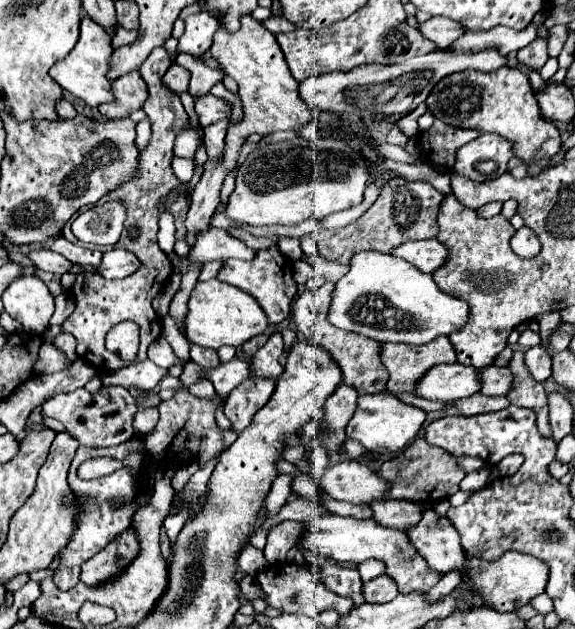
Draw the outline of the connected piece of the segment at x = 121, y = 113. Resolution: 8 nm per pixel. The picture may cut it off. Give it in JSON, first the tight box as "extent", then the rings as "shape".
{"extent":[99,71,147,119],"shape":[[[131,71],[129,75],[115,79],[111,91],[115,95],[115,101],[99,105],[99,113],[107,119],[127,117],[129,111],[141,109],[141,105],[147,101],[147,85],[141,79],[139,71]]]}

